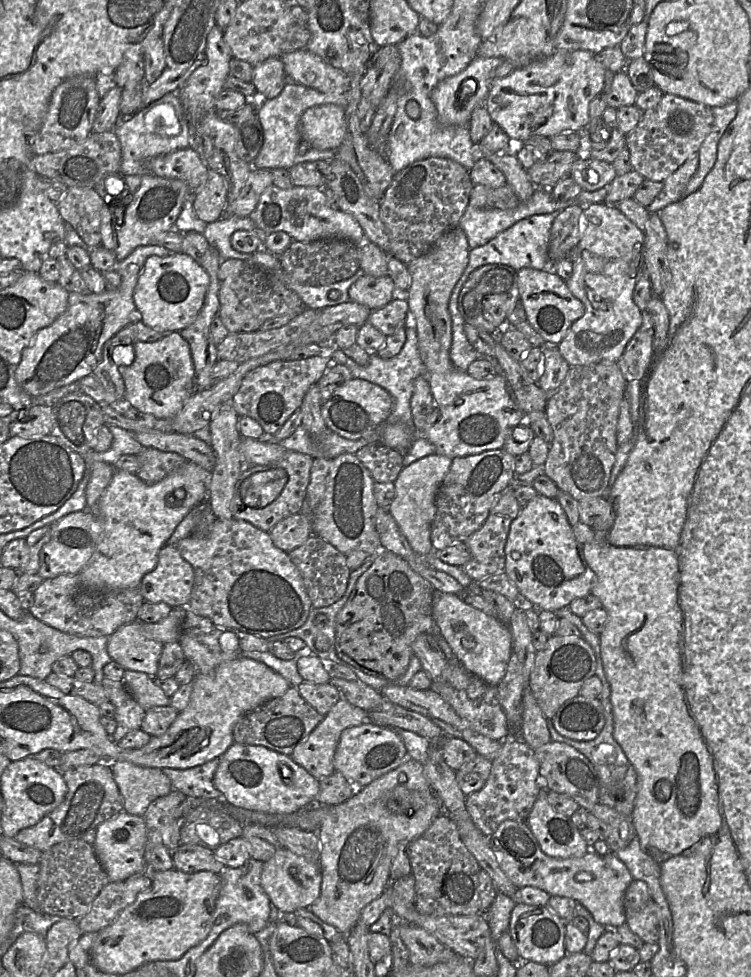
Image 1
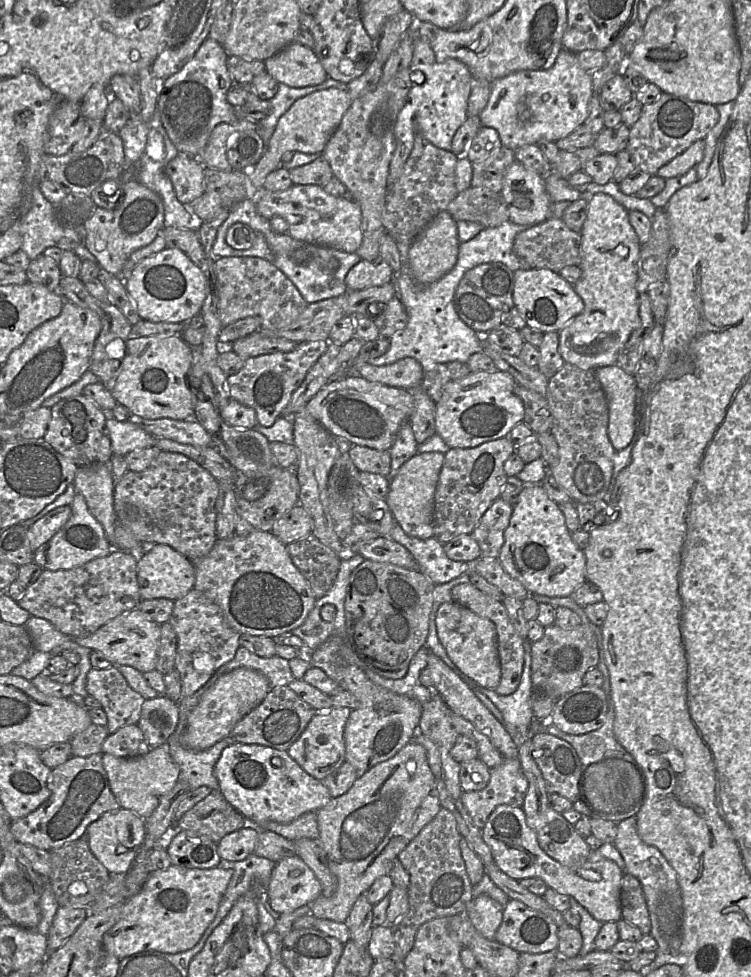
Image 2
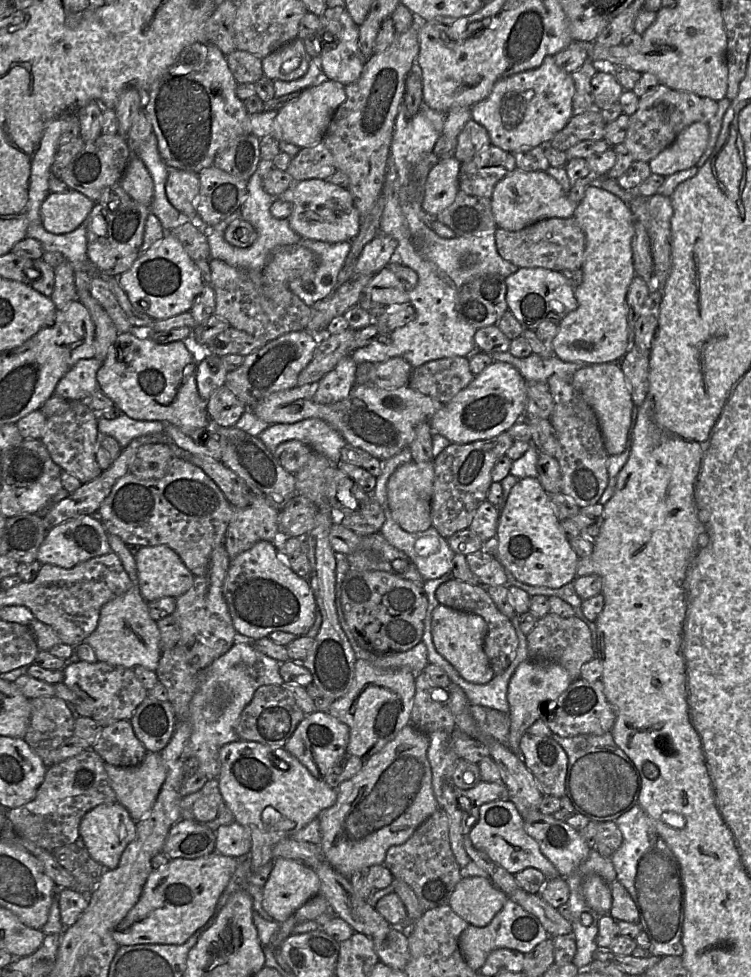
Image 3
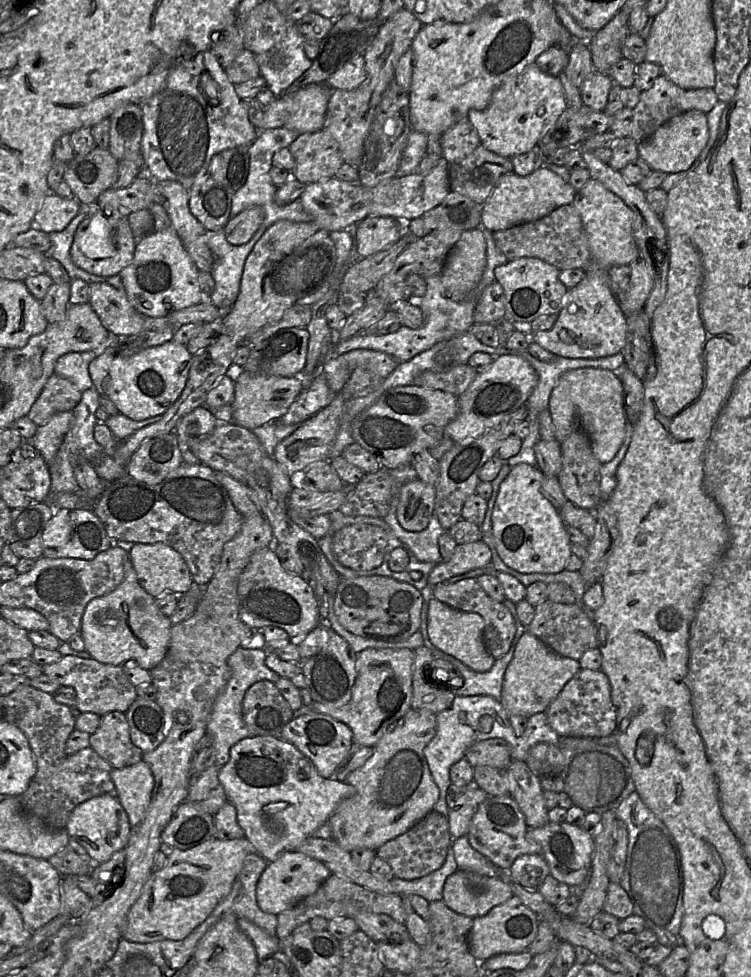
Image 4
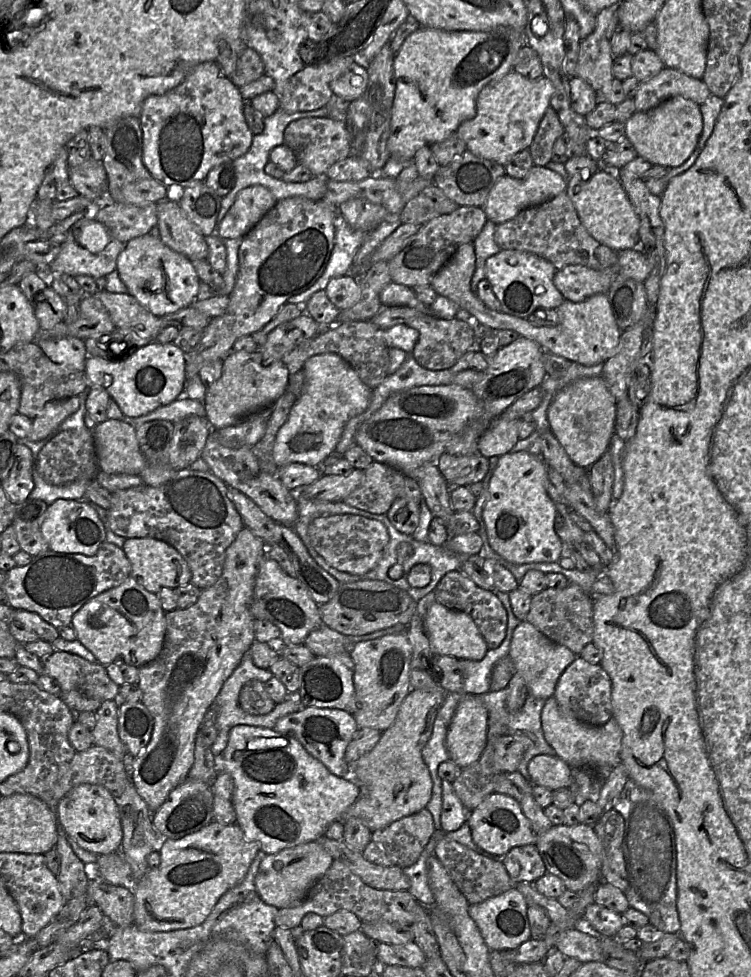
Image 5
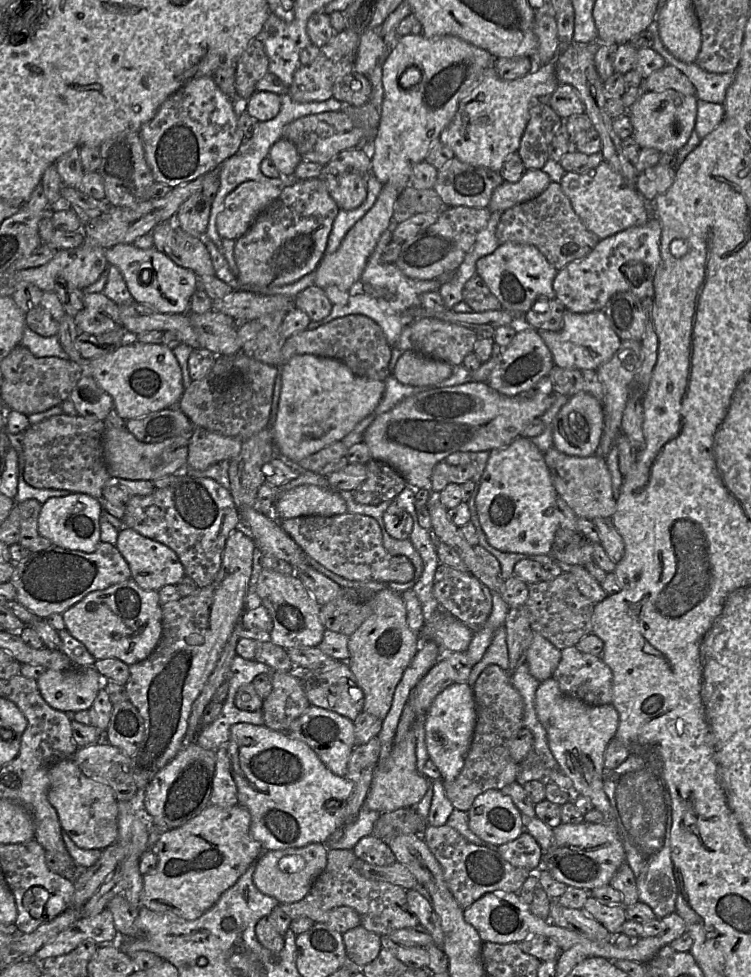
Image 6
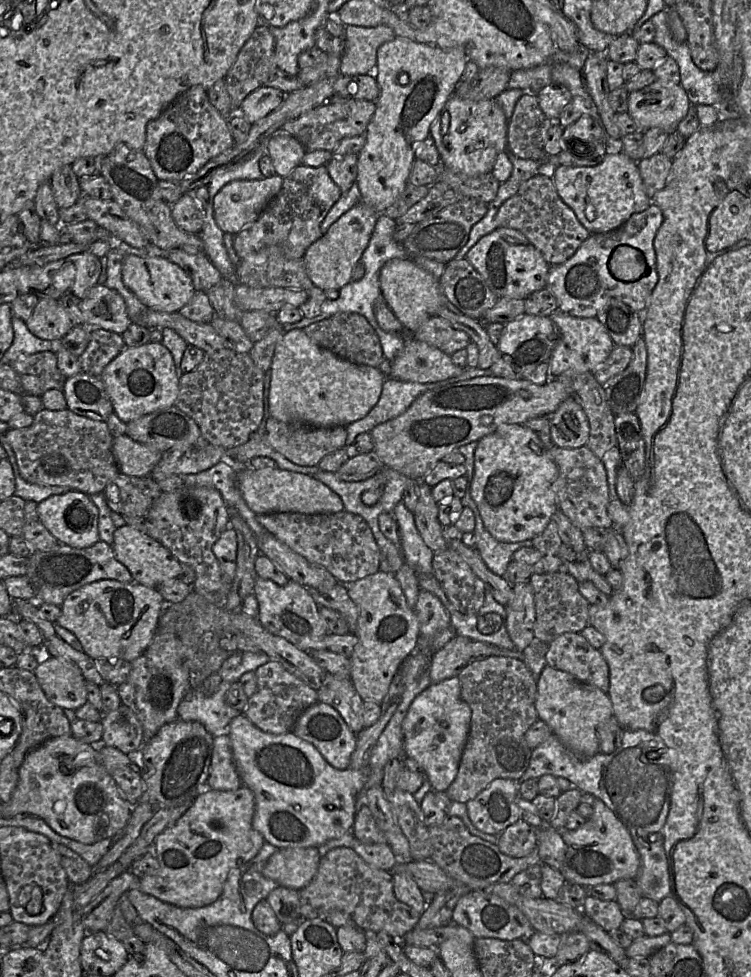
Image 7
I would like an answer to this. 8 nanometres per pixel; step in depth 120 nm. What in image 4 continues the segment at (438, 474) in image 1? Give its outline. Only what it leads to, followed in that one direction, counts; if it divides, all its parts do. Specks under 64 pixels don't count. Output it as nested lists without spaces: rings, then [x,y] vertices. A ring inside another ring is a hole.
[[[420,479],[405,484],[397,504],[397,520],[410,532],[425,530],[434,515],[436,487]]]

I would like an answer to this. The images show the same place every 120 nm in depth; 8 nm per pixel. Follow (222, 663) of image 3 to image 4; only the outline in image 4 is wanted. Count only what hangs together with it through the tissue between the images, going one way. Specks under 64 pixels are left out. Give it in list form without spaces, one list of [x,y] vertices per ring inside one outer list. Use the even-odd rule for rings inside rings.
[[[239,647],[227,659],[230,677],[221,693],[217,696],[207,723],[206,732],[211,737],[216,756],[216,767],[223,767],[229,760],[231,748],[240,740],[252,737],[242,717],[242,701],[247,689],[257,681],[277,682],[280,676],[265,664],[266,649]]]

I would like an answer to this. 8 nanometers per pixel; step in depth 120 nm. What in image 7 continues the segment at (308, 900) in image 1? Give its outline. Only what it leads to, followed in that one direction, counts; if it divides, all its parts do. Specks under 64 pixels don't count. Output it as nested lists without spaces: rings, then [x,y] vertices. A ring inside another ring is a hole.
[[[318,847],[280,849],[268,858],[262,874],[279,886],[300,891],[315,876],[320,860]]]

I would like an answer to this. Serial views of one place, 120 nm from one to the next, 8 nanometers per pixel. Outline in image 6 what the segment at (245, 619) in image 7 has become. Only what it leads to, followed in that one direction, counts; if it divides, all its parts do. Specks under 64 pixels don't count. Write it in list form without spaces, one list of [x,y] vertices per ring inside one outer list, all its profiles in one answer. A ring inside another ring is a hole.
[[[234,530],[226,540],[221,567],[213,583],[162,606],[162,634],[159,643],[146,659],[129,666],[129,679],[124,686],[128,701],[137,708],[145,726],[142,742],[136,753],[130,757],[131,772],[141,792],[156,773],[172,761],[187,743],[192,705],[213,672],[226,642],[234,628],[240,624],[242,614],[249,604],[249,585],[256,550],[255,542],[246,530]]]

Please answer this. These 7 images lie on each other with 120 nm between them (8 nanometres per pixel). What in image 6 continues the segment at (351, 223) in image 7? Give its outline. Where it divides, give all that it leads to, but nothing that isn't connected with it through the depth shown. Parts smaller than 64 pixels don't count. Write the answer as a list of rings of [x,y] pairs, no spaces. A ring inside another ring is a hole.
[[[384,185],[375,203],[370,210],[356,222],[342,240],[338,249],[329,255],[324,255],[315,269],[314,286],[325,289],[330,285],[336,285],[343,291],[349,291],[359,281],[368,260],[374,252],[379,238],[388,228],[392,217],[394,204],[402,191],[395,186]]]

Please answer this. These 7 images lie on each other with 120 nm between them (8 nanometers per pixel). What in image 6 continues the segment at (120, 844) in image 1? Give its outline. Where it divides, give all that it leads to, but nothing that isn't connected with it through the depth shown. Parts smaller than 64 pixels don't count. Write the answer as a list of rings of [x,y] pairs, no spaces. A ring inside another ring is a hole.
[[[73,758],[55,763],[49,770],[48,800],[57,811],[62,830],[81,849],[104,850],[118,840],[118,801],[106,784],[87,777]]]

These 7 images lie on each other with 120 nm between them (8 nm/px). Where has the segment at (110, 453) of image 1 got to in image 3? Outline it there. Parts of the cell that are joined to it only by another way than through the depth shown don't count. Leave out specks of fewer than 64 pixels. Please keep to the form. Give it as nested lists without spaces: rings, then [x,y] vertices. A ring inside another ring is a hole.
[[[98,412],[96,416],[99,431],[115,438],[122,448],[136,437],[163,432],[164,422],[159,420],[136,420],[125,413],[121,413],[115,419],[99,417]]]

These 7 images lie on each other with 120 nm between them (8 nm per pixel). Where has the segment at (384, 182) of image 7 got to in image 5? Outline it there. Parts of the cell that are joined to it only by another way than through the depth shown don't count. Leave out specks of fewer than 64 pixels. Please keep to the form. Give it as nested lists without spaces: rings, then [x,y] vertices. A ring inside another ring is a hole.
[[[420,27],[408,36],[393,60],[396,89],[387,140],[391,158],[413,161],[419,149],[446,140],[463,122],[474,118],[480,91],[491,81],[513,70],[514,60],[523,45],[524,31],[508,27],[492,31],[446,31]]]

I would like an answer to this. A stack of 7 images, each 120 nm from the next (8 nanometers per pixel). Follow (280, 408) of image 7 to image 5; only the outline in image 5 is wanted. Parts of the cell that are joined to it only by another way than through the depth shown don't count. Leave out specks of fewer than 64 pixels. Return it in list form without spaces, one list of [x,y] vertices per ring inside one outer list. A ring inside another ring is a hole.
[[[322,353],[308,358],[303,372],[302,392],[276,435],[272,454],[278,467],[291,463],[320,467],[324,459],[335,450],[346,423],[363,413],[372,398],[373,389],[336,353]]]

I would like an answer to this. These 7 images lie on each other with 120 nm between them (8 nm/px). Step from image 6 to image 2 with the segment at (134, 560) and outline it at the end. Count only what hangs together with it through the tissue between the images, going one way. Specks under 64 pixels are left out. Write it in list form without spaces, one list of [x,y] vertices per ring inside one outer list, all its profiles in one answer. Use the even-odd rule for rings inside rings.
[[[156,544],[137,561],[137,581],[142,600],[166,598],[176,601],[195,586],[193,562],[166,544]]]

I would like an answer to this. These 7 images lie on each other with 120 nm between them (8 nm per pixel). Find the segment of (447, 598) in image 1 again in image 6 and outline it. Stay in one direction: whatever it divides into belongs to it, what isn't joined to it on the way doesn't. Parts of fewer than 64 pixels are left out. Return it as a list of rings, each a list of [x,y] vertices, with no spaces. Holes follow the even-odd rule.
[[[440,610],[435,643],[446,652],[466,652],[474,631],[464,622]]]

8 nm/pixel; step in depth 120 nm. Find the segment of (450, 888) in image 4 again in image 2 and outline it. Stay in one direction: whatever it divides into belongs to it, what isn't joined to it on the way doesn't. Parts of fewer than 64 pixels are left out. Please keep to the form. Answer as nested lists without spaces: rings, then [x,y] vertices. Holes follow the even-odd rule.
[[[478,895],[468,903],[465,915],[476,930],[488,940],[494,940],[504,907],[487,895]]]

